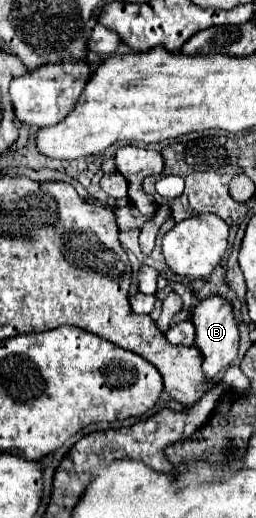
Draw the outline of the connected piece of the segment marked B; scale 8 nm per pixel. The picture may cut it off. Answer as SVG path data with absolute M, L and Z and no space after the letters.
M219 293L199 301L193 311L193 325L195 325L195 347L203 353L205 359L203 373L207 379L213 379L221 371L221 367L231 365L239 353L239 327L235 321L231 301L221 297Z

